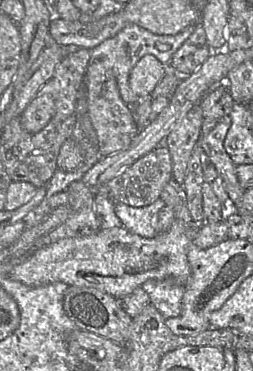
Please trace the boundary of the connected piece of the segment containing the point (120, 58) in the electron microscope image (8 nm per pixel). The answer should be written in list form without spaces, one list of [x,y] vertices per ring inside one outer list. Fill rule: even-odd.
[[[130,24],[119,31],[114,37],[106,39],[92,49],[88,49],[90,52],[90,61],[109,59],[109,61],[112,62],[112,70],[117,79],[120,95],[123,101],[127,105],[136,105],[140,98],[129,86],[129,75],[133,67],[147,54],[155,56],[162,64],[169,65],[174,52],[176,52],[176,50],[189,38],[194,29],[195,25],[191,25],[176,35],[156,35],[140,26],[137,26],[136,24]],[[158,43],[168,44],[170,46],[169,50],[159,51],[156,48]]]

